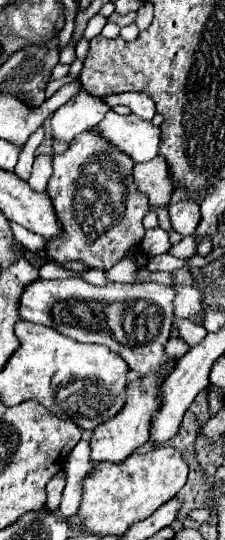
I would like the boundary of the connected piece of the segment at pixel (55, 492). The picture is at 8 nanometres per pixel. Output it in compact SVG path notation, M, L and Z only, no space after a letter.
M58 470L52 480L46 484L46 492L48 492L48 500L46 500L46 508L56 512L58 506L60 506L60 500L62 500L62 490L64 490L64 484L66 484L66 474L64 470Z

